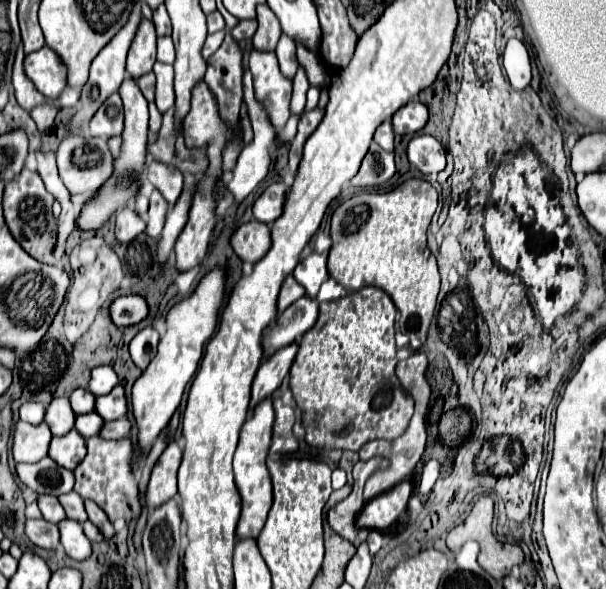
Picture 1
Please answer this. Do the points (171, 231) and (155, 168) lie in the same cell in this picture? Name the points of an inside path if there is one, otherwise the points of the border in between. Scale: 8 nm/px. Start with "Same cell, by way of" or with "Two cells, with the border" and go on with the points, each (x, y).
Two cells, with the border (168, 208), (173, 207), (174, 202), (178, 201), (178, 198), (181, 196), (182, 190), (184, 189), (186, 183)

